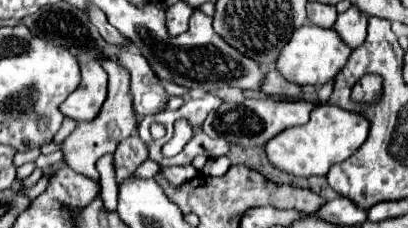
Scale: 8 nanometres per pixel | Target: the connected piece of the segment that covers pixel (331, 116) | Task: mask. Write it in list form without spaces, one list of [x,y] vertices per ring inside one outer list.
[[[320,103],[312,111],[312,117],[306,125],[290,127],[284,133],[270,139],[266,143],[266,153],[270,163],[296,177],[326,175],[334,163],[348,159],[364,143],[368,131],[370,131],[370,121],[362,113],[352,113],[330,103]]]

